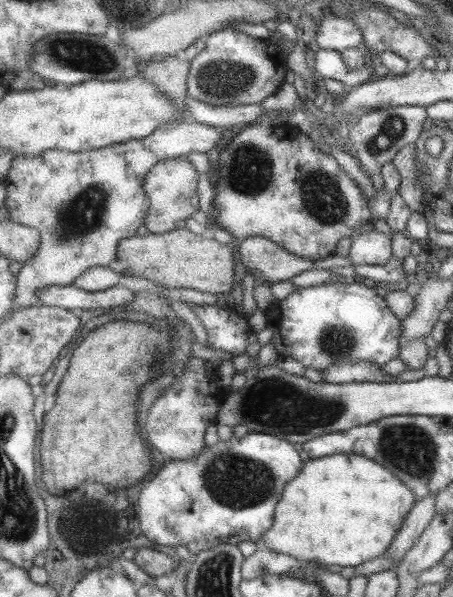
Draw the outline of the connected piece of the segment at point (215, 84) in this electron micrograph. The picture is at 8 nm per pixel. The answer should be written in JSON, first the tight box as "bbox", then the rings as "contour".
{"bbox":[187,27,287,105],"contour":[[[230,27],[204,37],[204,48],[189,62],[187,97],[210,105],[246,105],[272,95],[284,82],[287,65],[282,49],[270,39],[254,39]]]}

